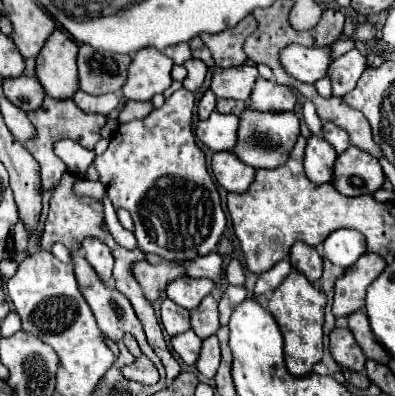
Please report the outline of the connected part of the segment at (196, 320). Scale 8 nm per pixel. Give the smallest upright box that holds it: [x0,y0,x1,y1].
[190,296,220,340]

